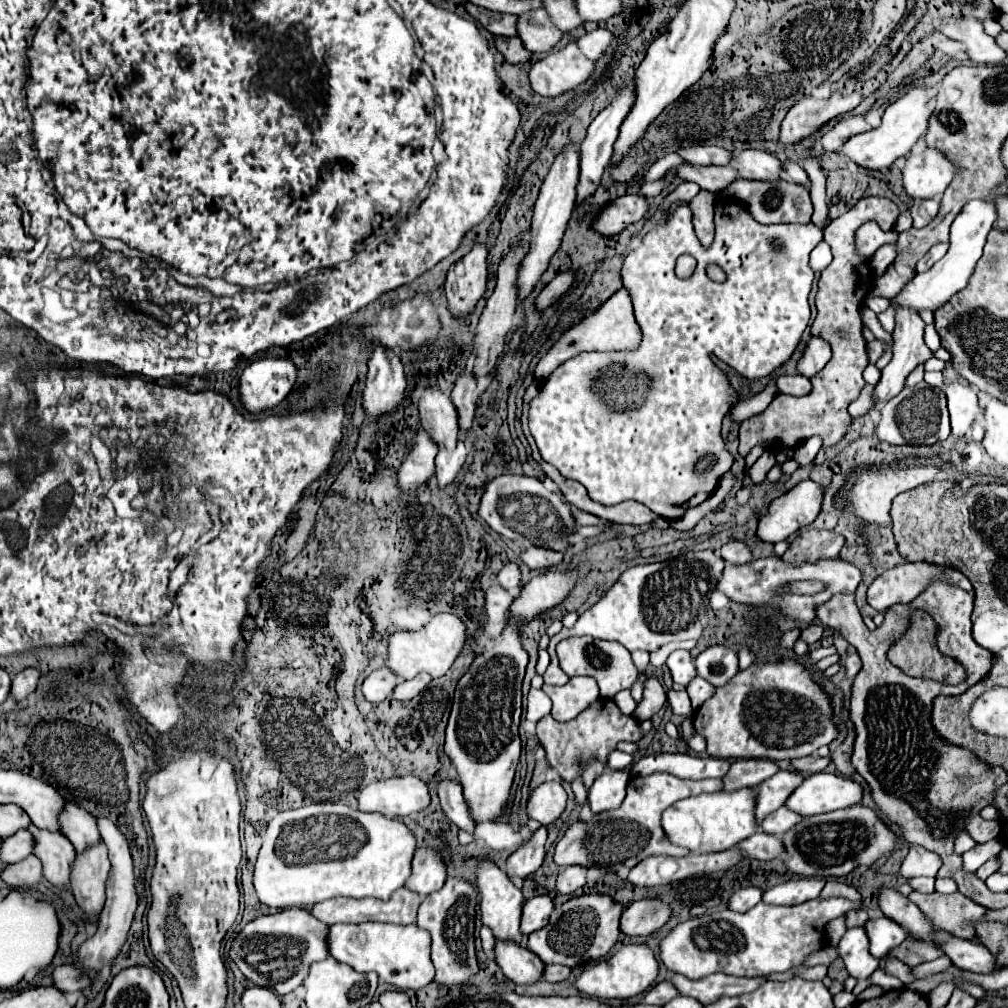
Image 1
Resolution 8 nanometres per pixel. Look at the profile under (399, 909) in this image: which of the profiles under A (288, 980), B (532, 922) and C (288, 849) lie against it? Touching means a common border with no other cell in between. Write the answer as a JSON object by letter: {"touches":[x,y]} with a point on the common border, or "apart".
{"A":{"touches":[318,918]},"B":"apart","C":{"touches":[356,898]}}

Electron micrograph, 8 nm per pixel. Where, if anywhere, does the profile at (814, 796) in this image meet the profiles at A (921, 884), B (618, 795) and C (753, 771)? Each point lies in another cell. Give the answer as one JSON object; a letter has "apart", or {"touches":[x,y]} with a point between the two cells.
{"A":"apart","B":"apart","C":"apart"}

